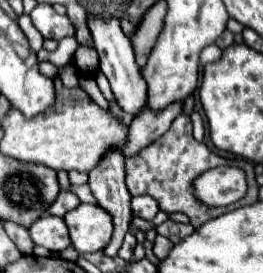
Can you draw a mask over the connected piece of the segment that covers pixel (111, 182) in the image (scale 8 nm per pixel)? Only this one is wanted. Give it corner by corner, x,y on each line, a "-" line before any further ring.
114,150
108,152
102,162
88,174
88,186
98,202
100,208
108,210
112,214
114,234
110,244
104,248
104,254
116,256
124,234
130,230
130,192
124,184
124,156
122,152

